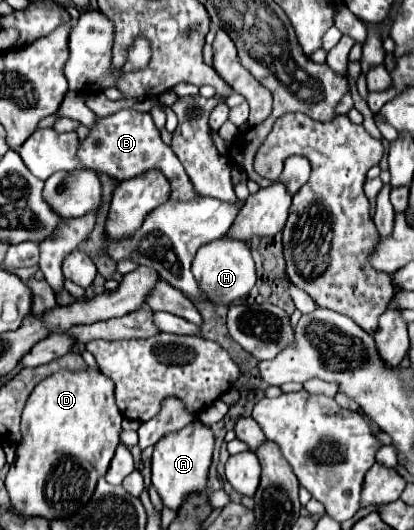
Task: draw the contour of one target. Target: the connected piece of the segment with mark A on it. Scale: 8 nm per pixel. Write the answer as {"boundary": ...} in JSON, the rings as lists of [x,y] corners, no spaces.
{"boundary":[[[201,421],[189,423],[187,427],[183,427],[179,431],[171,431],[155,443],[153,461],[151,461],[153,485],[157,487],[165,507],[177,511],[181,507],[185,495],[205,491],[209,465],[213,459],[213,447],[215,447],[213,431],[209,425],[203,425]]]}

